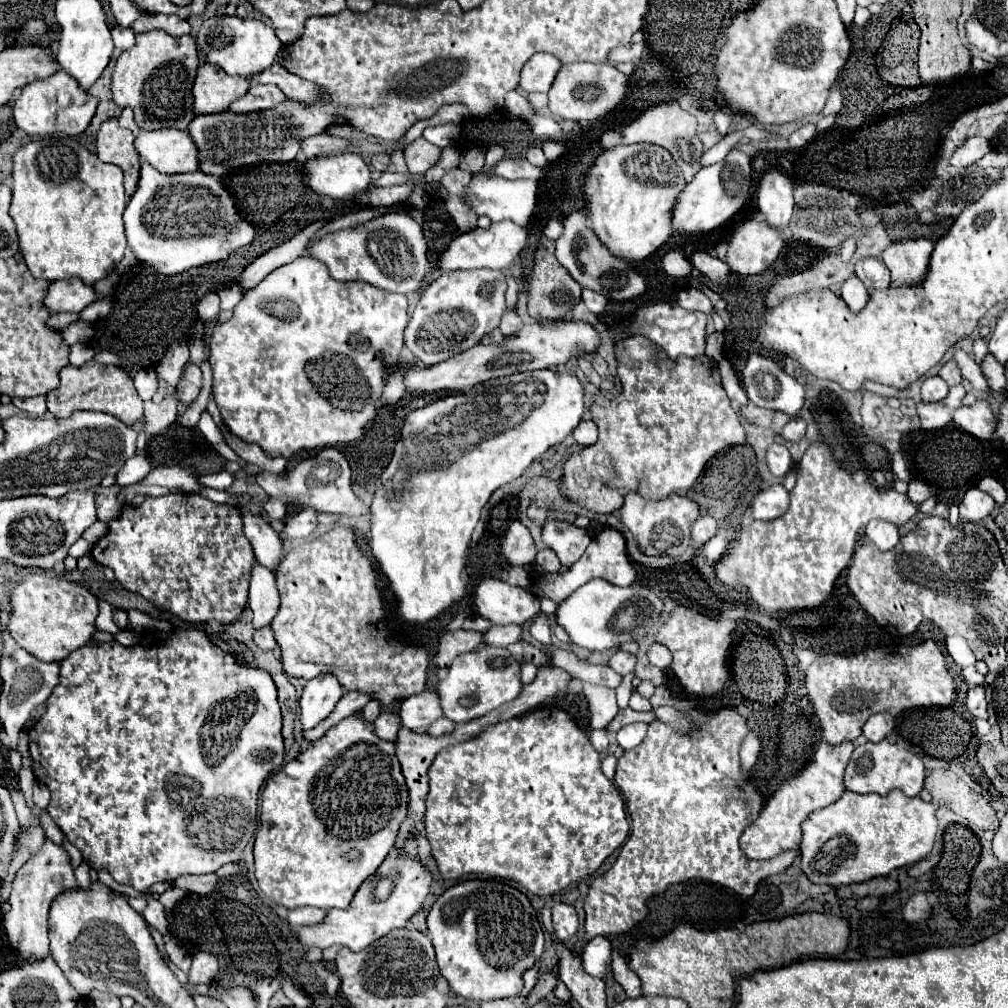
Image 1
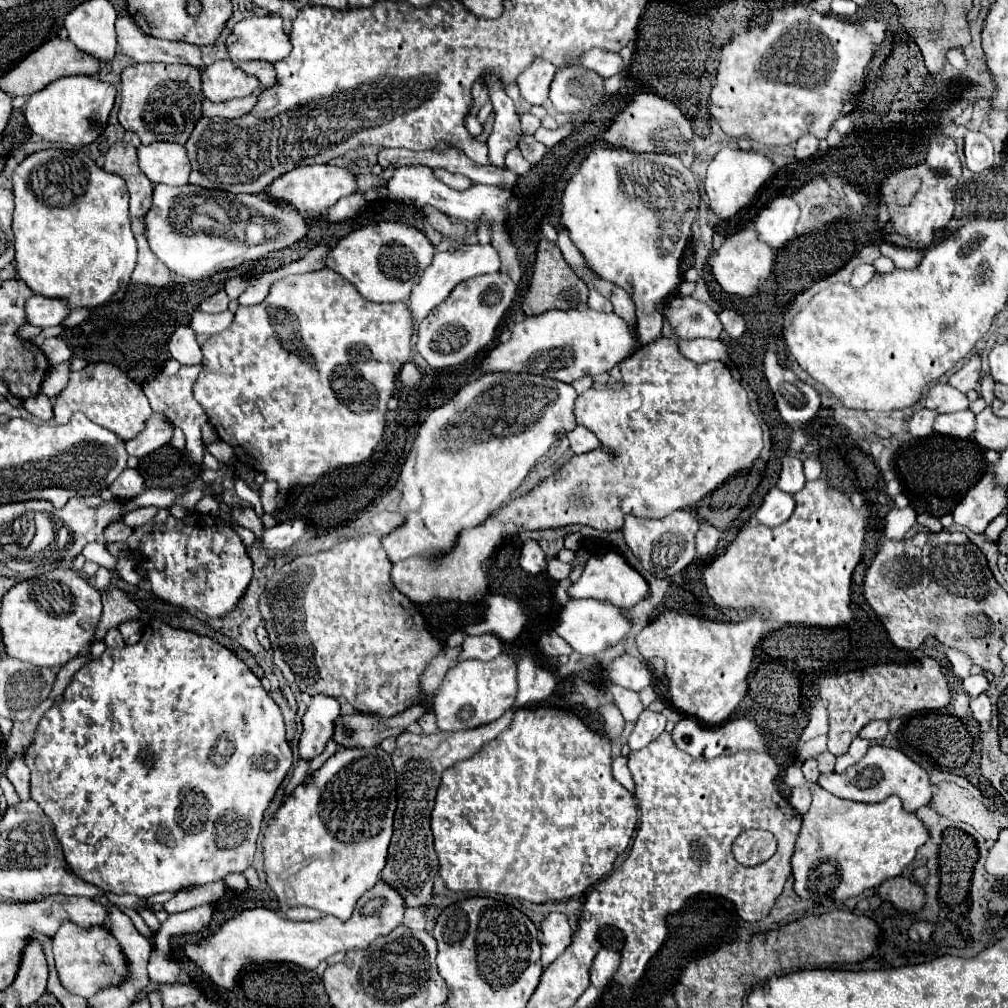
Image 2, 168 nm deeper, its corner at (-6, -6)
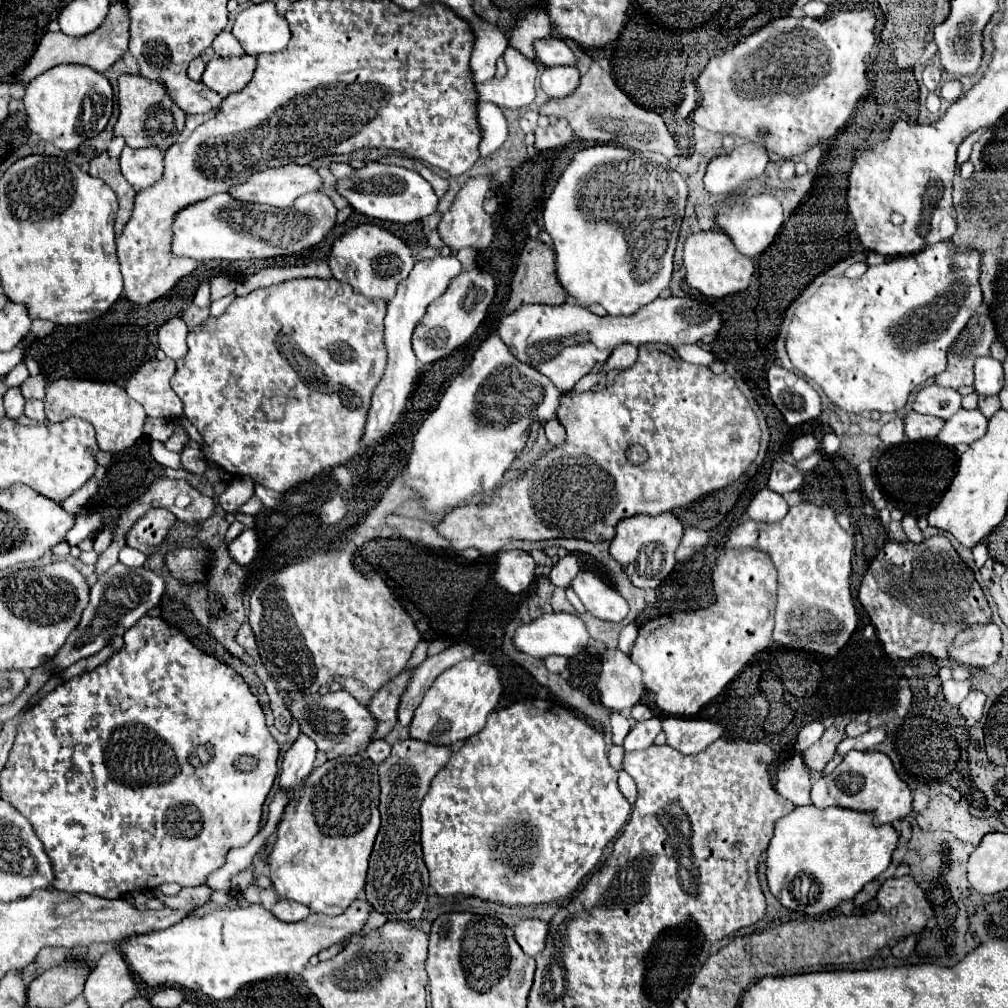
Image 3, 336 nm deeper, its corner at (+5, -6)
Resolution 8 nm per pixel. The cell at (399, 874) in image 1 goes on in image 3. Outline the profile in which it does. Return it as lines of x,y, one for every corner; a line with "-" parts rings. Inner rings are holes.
356,899
342,915
324,917
312,913
298,923
276,919
262,905
220,909
204,917
186,917
180,923
124,941
118,949
130,969
150,987
178,985
198,989
212,999
228,999
242,985
270,979
284,973
302,973
312,955
344,943
352,935
362,935
374,907

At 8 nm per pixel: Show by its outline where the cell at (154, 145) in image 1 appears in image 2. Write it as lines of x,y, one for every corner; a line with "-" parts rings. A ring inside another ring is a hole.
151,143
139,145
139,169
153,183
165,185
185,185
191,165
185,153
185,147
175,143

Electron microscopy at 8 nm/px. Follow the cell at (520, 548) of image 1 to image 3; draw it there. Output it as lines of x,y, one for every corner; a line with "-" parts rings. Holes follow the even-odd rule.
520,549
502,551
498,557
498,569
496,569
496,583
506,589
508,593
520,593
524,591
532,579
534,579
536,563
534,559

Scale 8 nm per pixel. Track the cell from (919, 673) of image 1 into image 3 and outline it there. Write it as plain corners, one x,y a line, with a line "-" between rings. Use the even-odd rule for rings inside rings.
846,723
828,727
828,729
824,731
824,735
820,737
820,741
816,741
812,747
808,747
808,749
804,751
806,767
814,773
814,777
820,777
820,771
824,769
824,765
834,757
836,745
846,737
846,735
844,735
844,727
846,727

